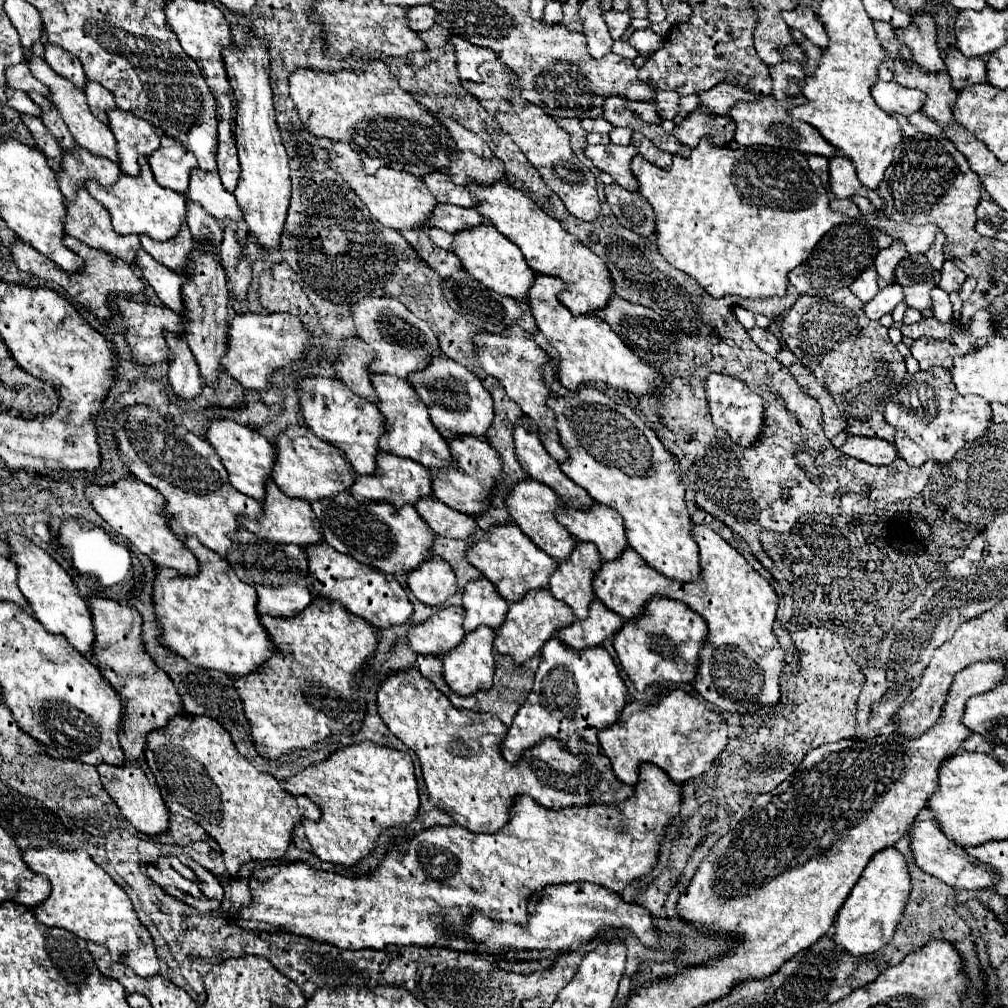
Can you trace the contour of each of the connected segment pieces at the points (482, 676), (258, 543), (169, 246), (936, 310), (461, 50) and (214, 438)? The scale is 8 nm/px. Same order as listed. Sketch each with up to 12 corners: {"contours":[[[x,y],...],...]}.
{"contours":[[[479,626],[443,660],[459,696],[493,686],[495,630]],[[241,528],[227,560],[257,590],[261,614],[291,618],[313,602],[301,546]],[[189,226],[173,242],[141,236],[143,250],[179,274],[193,268]],[[933,288],[933,314],[939,322],[953,318],[949,294]],[[461,36],[457,50],[461,80],[475,80],[483,62],[497,60],[491,48],[475,46]],[[209,420],[229,482],[257,502],[277,462],[255,428]]]}

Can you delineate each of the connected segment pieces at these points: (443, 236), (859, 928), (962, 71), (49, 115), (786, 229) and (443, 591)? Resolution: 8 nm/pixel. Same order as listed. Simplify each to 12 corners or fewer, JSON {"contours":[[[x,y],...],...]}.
{"contours":[[[439,228],[427,230],[439,248],[449,248],[455,242],[453,234]],[[879,850],[837,914],[833,940],[857,956],[893,938],[911,876]],[[959,48],[945,54],[951,86],[961,92],[987,80],[983,58],[965,58]],[[29,94],[43,108],[41,120],[63,150],[77,148],[51,100]],[[807,156],[633,158],[657,248],[711,296],[785,296],[843,214]],[[439,556],[407,574],[415,598],[445,604],[459,588]]]}

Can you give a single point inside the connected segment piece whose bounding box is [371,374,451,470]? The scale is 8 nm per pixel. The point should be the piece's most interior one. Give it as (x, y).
(411, 434)

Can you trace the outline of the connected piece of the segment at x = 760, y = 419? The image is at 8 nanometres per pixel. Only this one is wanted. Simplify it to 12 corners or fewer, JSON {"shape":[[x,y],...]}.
{"shape":[[709,374],[713,426],[741,448],[759,442],[763,398],[743,380]]}

